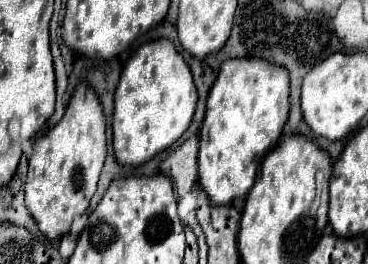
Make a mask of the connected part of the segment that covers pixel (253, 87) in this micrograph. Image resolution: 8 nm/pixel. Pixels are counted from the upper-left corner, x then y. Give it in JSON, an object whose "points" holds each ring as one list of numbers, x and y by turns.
{"points":[[235,58,225,60,221,64,221,72,209,92,207,112,199,132,199,184,207,192,211,204,231,204,235,198,247,196,251,190,259,160,279,142,283,126,289,116,289,76,285,68,273,66,267,60,251,60,251,58]]}

